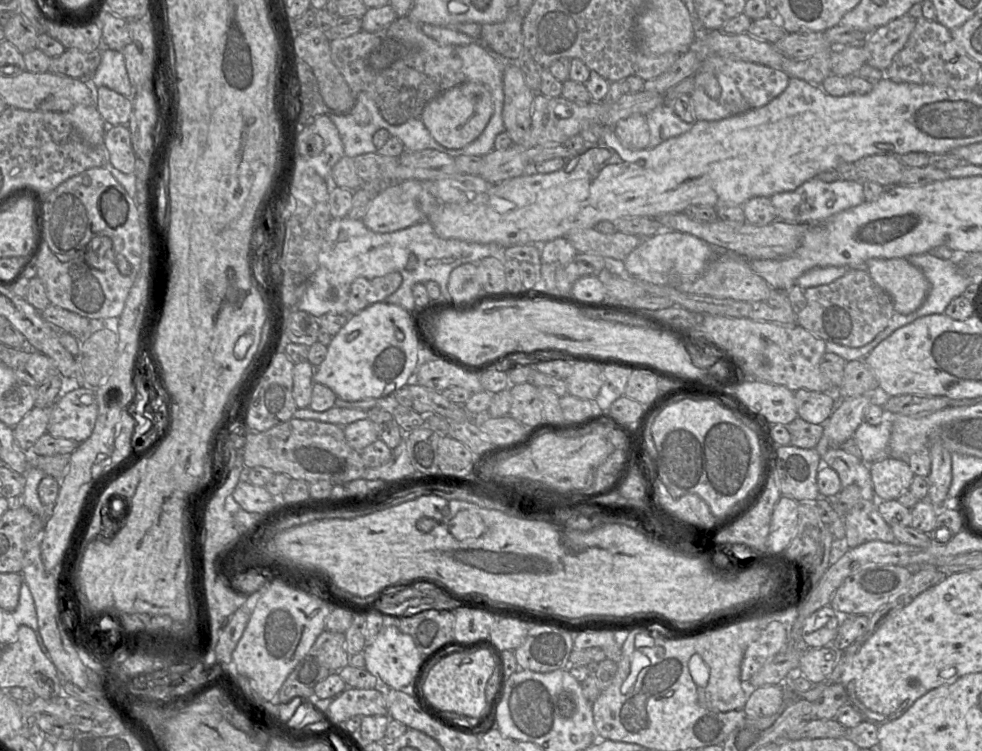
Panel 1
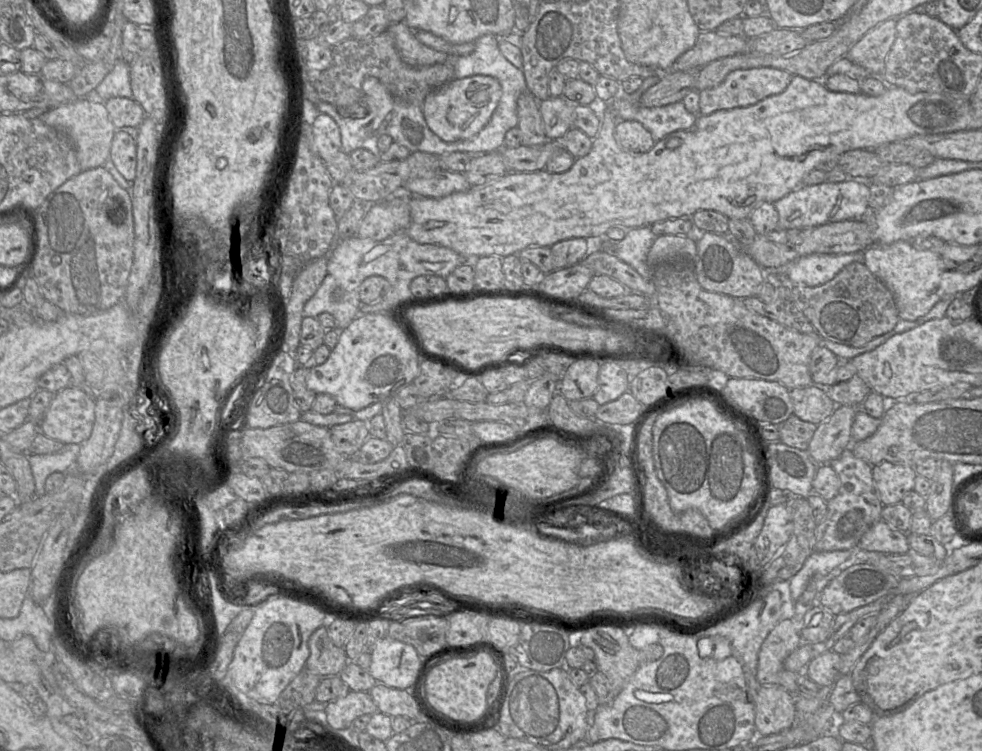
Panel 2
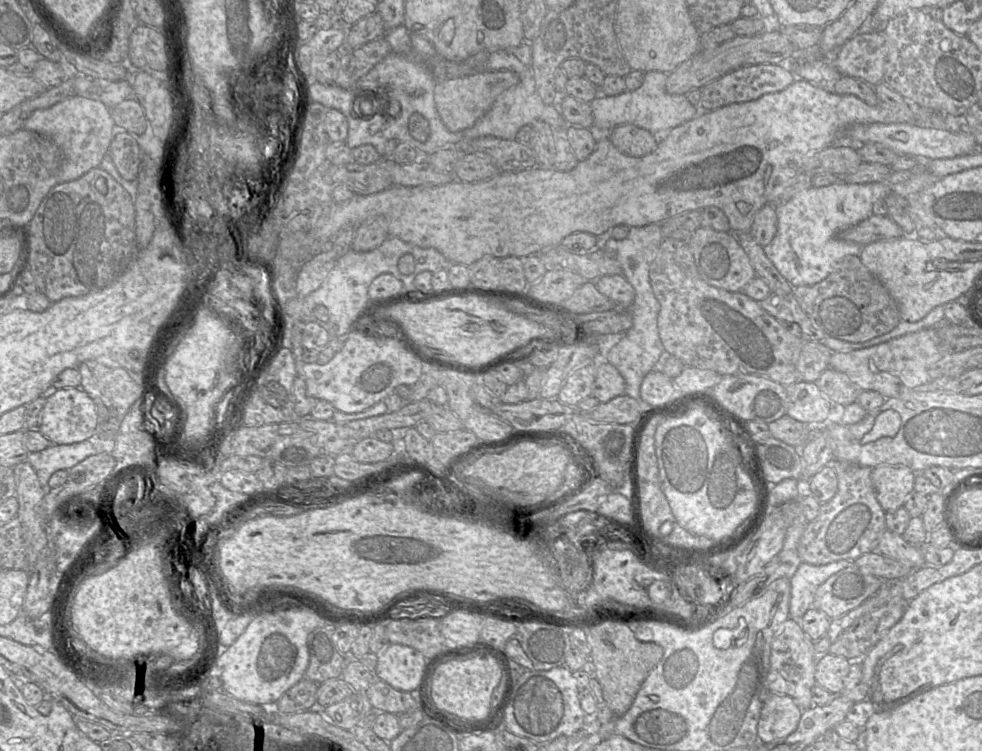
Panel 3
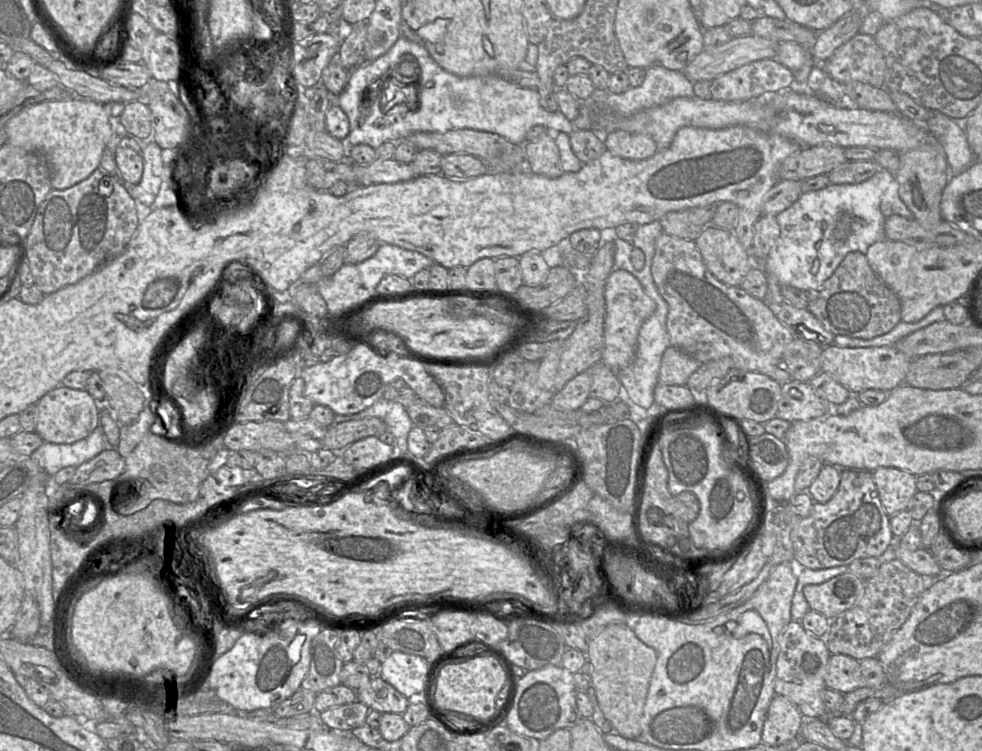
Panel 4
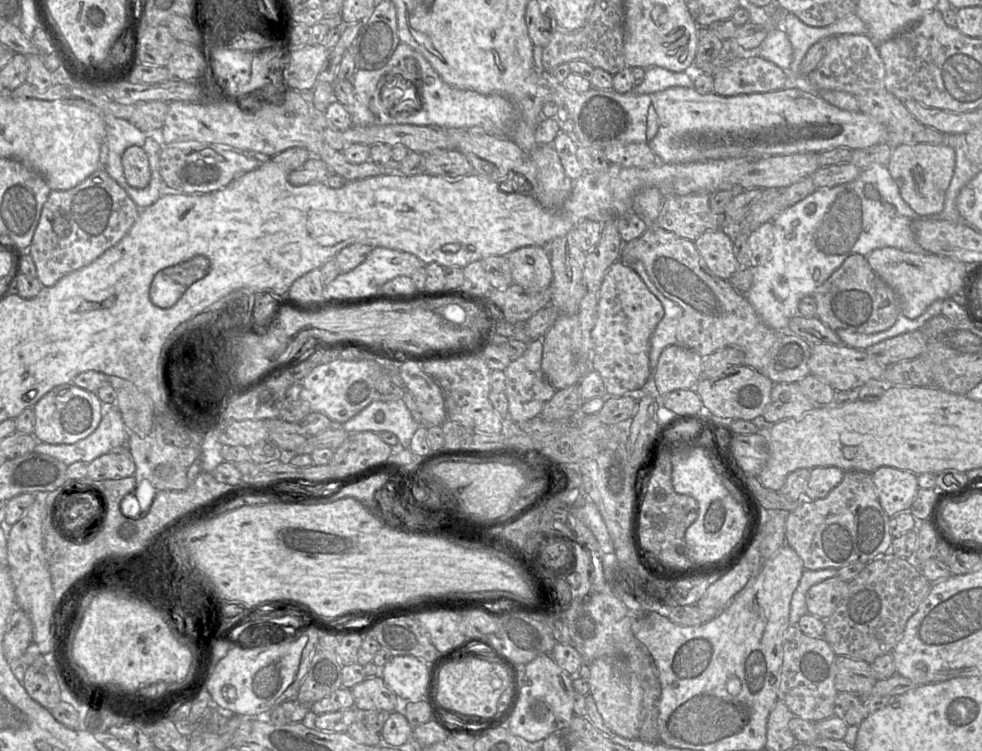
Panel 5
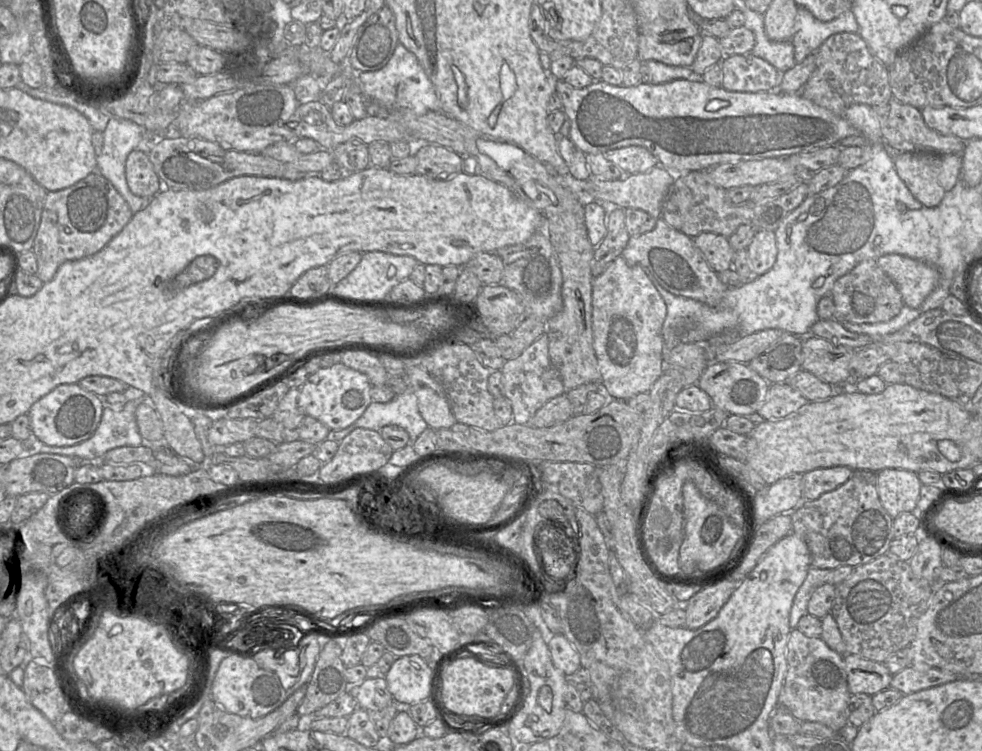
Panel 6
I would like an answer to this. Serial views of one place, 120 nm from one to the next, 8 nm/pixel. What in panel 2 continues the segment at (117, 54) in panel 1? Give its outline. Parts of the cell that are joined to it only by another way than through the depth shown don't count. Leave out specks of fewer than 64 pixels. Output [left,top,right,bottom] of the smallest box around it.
[85,59,134,103]

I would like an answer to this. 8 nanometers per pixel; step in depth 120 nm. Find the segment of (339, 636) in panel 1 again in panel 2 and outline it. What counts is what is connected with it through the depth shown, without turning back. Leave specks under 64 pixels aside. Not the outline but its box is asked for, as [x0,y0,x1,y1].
[305,626,348,676]

